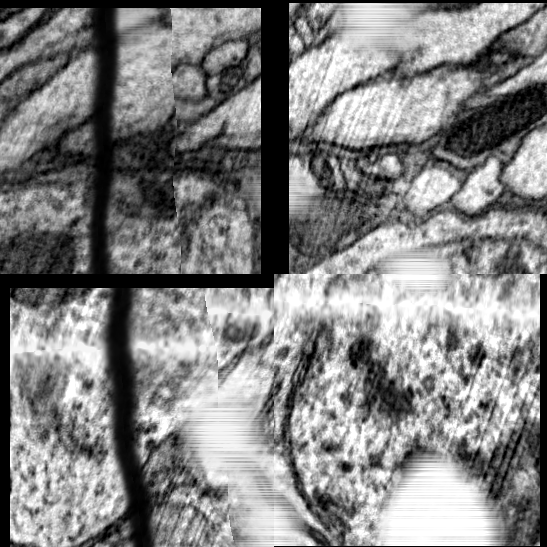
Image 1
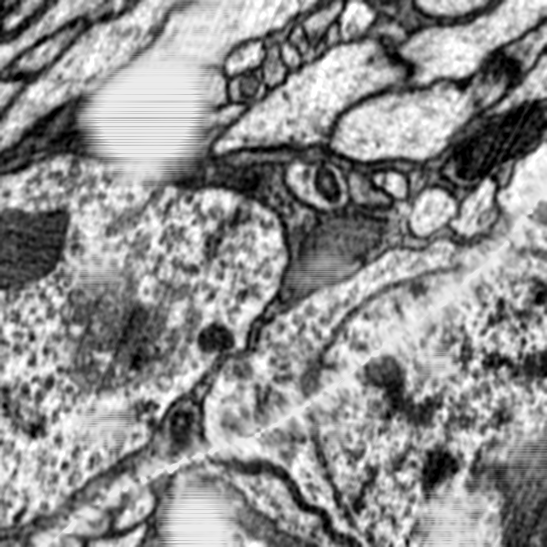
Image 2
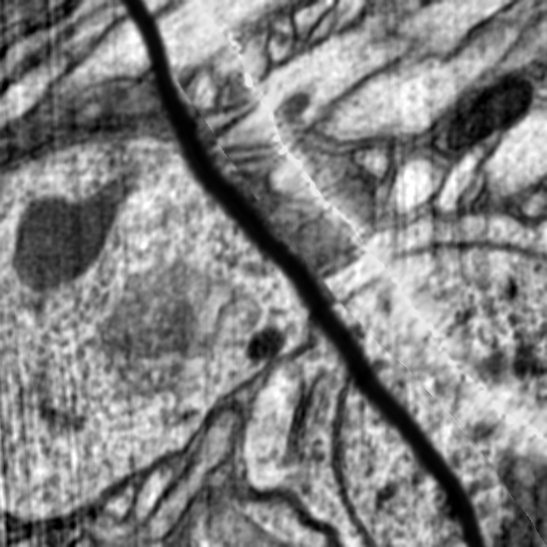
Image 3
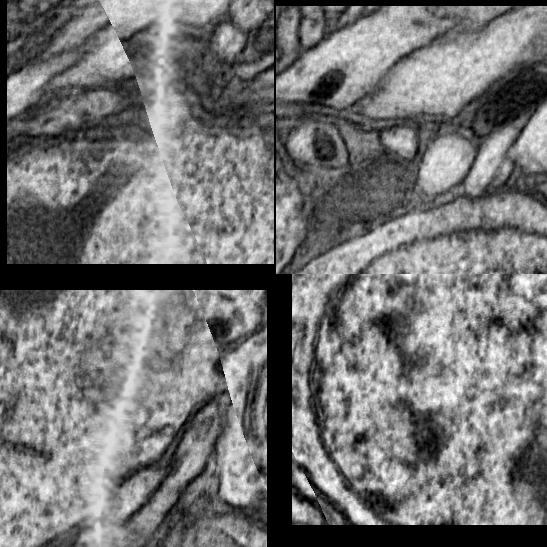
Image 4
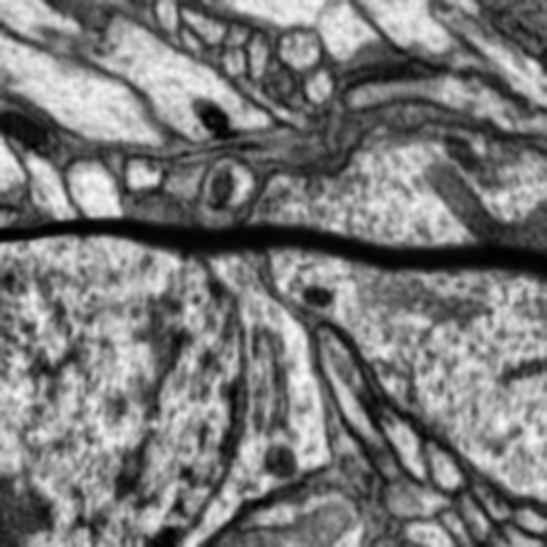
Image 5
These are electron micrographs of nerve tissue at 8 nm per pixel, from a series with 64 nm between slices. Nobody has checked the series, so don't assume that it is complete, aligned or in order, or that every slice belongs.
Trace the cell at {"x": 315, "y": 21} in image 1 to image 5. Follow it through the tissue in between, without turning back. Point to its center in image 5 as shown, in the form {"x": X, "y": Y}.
{"x": 212, "y": 30}

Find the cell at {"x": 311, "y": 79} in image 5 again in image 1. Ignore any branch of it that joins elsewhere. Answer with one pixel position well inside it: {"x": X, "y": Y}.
{"x": 188, "y": 82}

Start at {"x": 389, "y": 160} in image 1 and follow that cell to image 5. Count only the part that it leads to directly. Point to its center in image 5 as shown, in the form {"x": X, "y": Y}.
{"x": 139, "y": 173}

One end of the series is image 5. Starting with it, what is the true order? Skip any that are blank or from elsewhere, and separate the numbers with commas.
5, 4, 3, 2, 1

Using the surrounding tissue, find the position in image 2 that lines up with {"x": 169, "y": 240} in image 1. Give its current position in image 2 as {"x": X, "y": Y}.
{"x": 188, "y": 219}

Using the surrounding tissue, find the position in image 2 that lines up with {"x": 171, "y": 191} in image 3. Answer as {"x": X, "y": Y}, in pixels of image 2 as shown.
{"x": 121, "y": 199}

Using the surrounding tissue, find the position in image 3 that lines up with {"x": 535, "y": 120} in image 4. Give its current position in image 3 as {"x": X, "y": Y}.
{"x": 513, "y": 131}

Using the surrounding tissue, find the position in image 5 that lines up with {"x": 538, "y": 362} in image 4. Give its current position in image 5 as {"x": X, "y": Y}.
{"x": 28, "y": 405}

